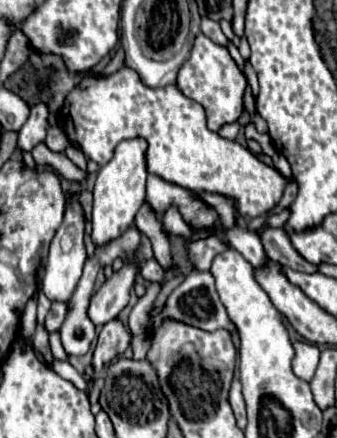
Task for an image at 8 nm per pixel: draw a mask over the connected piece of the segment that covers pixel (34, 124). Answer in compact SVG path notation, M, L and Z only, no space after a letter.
M35 105L31 109L27 123L19 129L17 149L19 151L31 151L37 143L45 141L45 133L47 133L47 107Z

